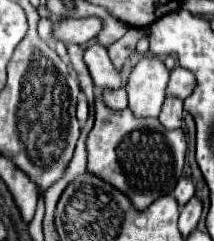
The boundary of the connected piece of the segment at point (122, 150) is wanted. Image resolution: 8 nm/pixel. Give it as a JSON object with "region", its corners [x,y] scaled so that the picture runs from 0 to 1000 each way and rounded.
{"region":[[[472,394],[444,402],[439,452],[444,519],[407,568],[407,710],[584,793],[650,876],[687,867],[734,817],[799,801],[864,685],[874,585],[855,535],[790,544],[752,527],[743,494],[631,485],[612,452],[528,461],[481,436]]]}

